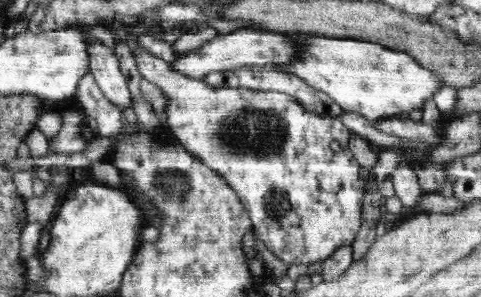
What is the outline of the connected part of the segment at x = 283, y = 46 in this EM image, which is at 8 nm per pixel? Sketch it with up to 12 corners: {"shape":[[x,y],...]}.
{"shape":[[238,29],[178,54],[171,67],[200,82],[249,67],[301,61],[288,32]]}

